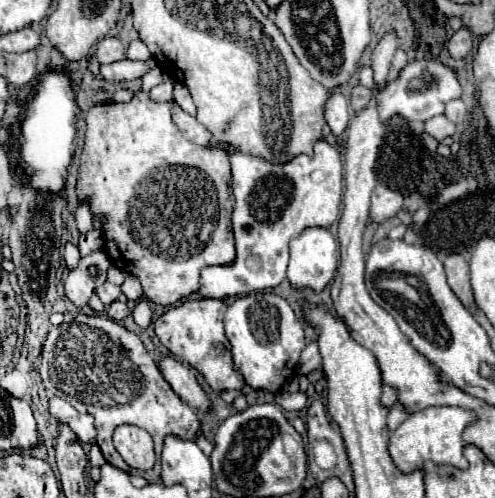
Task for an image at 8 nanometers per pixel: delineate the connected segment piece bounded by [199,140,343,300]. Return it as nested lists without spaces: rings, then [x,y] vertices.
[[[325,140],[315,144],[315,156],[297,156],[287,164],[271,164],[263,162],[263,158],[247,156],[239,150],[231,150],[223,146],[231,160],[233,172],[233,196],[235,196],[235,210],[233,210],[233,234],[235,234],[235,260],[227,266],[205,266],[199,276],[199,294],[203,298],[233,298],[237,294],[261,292],[275,288],[283,282],[287,260],[289,260],[289,240],[299,236],[305,228],[329,228],[339,220],[341,200],[343,200],[343,166],[335,146],[329,146]]]

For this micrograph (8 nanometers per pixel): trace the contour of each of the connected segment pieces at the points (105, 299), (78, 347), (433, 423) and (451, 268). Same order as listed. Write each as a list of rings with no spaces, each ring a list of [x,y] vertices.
[[[105,282],[105,284],[101,284],[101,286],[95,288],[95,294],[101,298],[101,302],[103,302],[105,306],[109,306],[111,302],[115,302],[115,300],[119,298],[121,288],[115,286],[115,284],[111,284],[111,282]]]
[[[77,314],[73,322],[63,322],[61,326],[51,328],[43,344],[39,374],[51,394],[67,400],[79,412],[95,416],[97,444],[109,464],[127,470],[127,464],[119,460],[119,452],[113,446],[111,436],[115,426],[135,424],[145,428],[153,436],[157,454],[155,466],[147,472],[141,472],[141,476],[149,482],[159,480],[159,454],[167,434],[179,434],[181,438],[191,440],[195,440],[199,434],[199,420],[195,410],[183,404],[181,398],[171,390],[155,360],[145,350],[143,342],[125,326],[113,322],[103,314]]]
[[[431,406],[411,414],[391,436],[389,436],[389,456],[393,464],[403,472],[423,470],[427,462],[437,466],[453,466],[453,468],[467,468],[467,460],[463,456],[463,440],[461,432],[475,420],[471,410],[463,410],[459,406]]]
[[[451,254],[451,256],[445,258],[443,264],[445,264],[445,272],[447,272],[447,282],[449,282],[451,290],[455,292],[455,296],[473,314],[479,314],[477,306],[475,306],[475,300],[473,300],[471,284],[469,284],[469,264],[467,264],[467,260],[459,254]]]

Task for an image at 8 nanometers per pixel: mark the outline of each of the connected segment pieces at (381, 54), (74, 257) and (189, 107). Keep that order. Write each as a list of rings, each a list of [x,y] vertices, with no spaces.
[[[393,32],[385,34],[381,38],[381,42],[377,44],[377,48],[373,50],[373,56],[371,56],[371,68],[375,72],[375,80],[385,86],[387,84],[387,72],[389,72],[389,66],[391,66],[391,58],[397,50],[397,36]]]
[[[65,244],[65,262],[67,262],[67,268],[75,268],[79,264],[81,256],[79,256],[79,248],[73,246],[73,244]]]
[[[175,82],[175,84],[173,84],[173,98],[175,98],[175,102],[179,102],[179,106],[181,106],[185,112],[189,112],[191,116],[195,116],[193,98],[191,98],[191,94],[189,94],[189,90],[187,90],[187,86],[185,86],[183,82]]]

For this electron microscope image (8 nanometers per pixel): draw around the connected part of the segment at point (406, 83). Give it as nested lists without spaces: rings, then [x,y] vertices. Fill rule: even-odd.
[[[411,60],[401,70],[399,80],[389,82],[385,86],[385,90],[375,94],[375,102],[377,102],[377,112],[379,112],[381,122],[389,120],[395,114],[401,114],[409,122],[413,122],[413,120],[425,122],[433,116],[443,114],[445,104],[459,96],[461,96],[461,86],[451,68],[447,68],[445,64],[435,62],[435,60]]]

